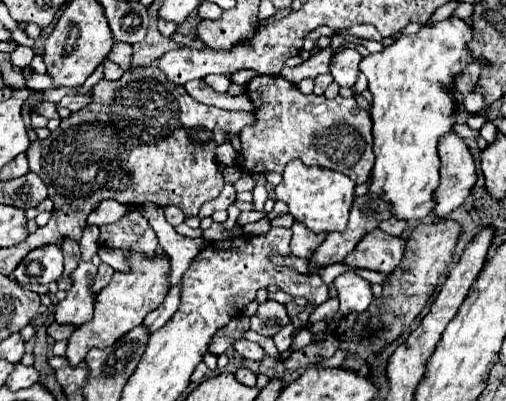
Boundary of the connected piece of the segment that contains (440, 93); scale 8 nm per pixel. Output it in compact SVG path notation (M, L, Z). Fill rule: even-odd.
M450 16L446 20L426 24L420 28L418 34L400 36L396 42L386 46L380 54L370 54L360 62L362 74L368 78L368 90L372 92L372 134L374 134L374 154L376 164L372 168L372 186L370 192L382 192L386 200L392 204L392 214L402 220L422 220L434 208L434 190L438 186L438 140L452 132L456 124L456 100L454 100L454 78L464 72L470 64L478 64L480 68L490 68L486 58L474 58L468 44L472 42L472 28L456 18Z

